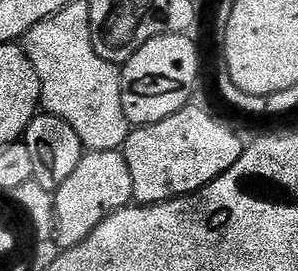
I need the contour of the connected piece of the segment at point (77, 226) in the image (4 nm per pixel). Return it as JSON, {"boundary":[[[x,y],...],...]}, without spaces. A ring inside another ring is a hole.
{"boundary":[[[119,150],[113,152],[88,151],[81,158],[81,162],[77,162],[77,170],[73,170],[73,174],[69,174],[65,182],[61,182],[61,186],[53,195],[55,198],[55,242],[60,249],[66,250],[85,242],[102,220],[132,203],[133,178],[129,175],[129,162],[125,162],[122,151]]]}

